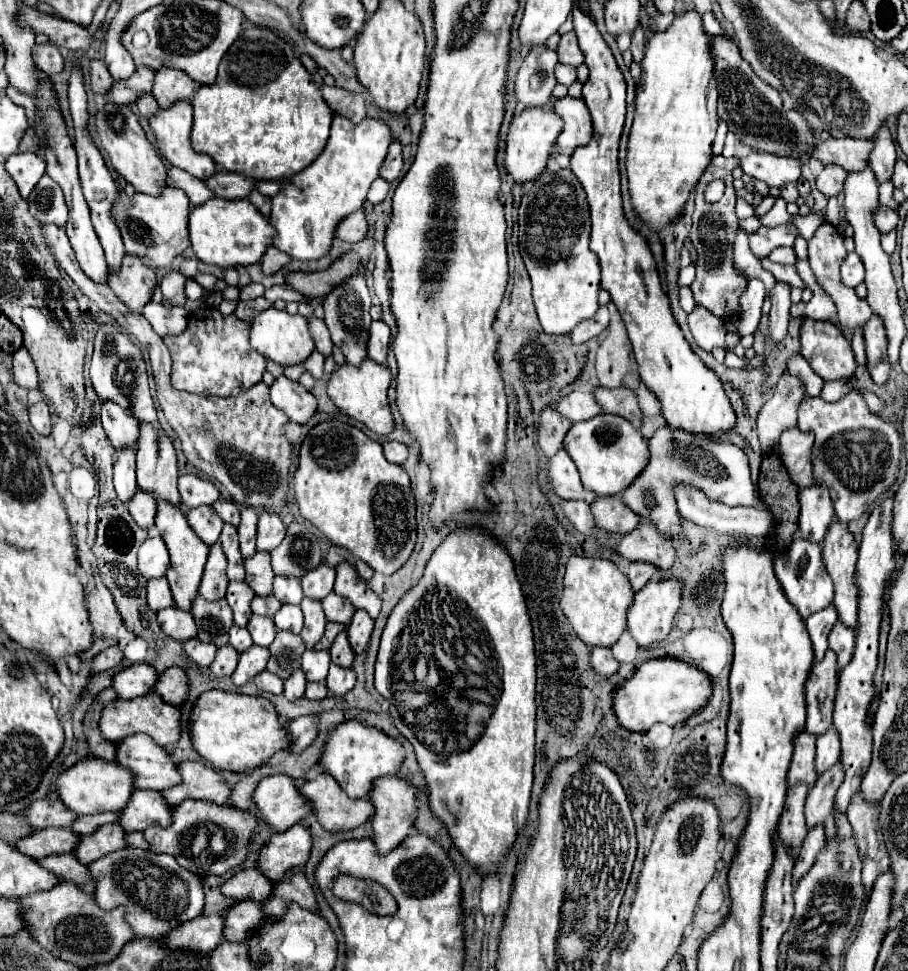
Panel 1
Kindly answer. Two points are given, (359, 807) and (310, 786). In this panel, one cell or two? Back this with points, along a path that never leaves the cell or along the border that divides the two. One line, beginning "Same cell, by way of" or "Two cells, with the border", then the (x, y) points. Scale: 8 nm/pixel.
Same cell, by way of (335, 805)

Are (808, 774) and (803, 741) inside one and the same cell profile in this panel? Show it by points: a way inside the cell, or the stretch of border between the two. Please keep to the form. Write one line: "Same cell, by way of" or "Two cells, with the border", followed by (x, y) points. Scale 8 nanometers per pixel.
Same cell, by way of (803, 758)

